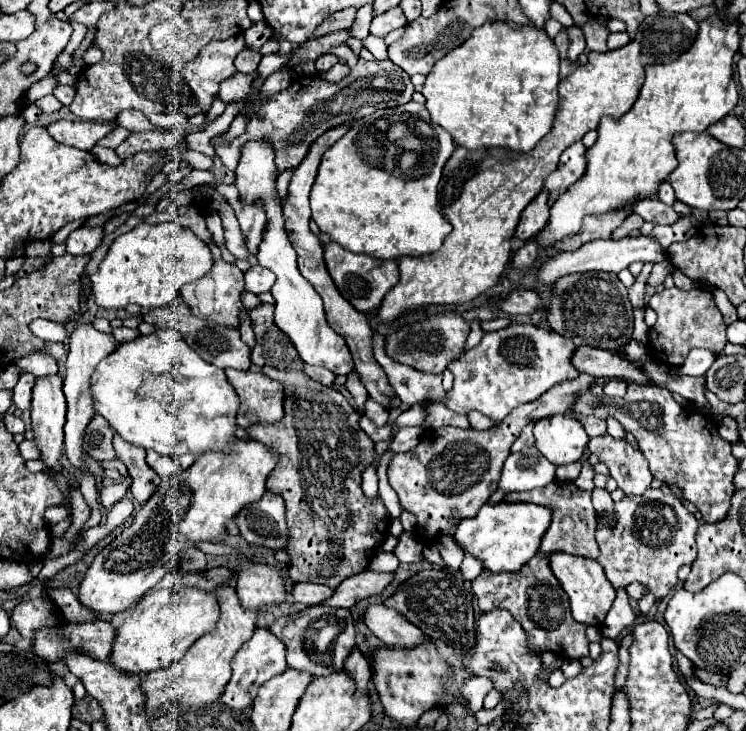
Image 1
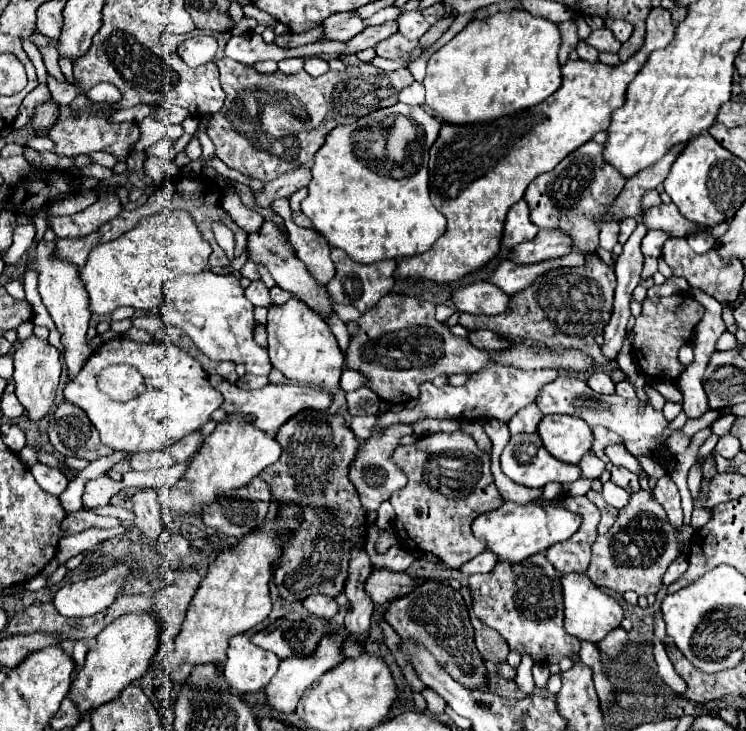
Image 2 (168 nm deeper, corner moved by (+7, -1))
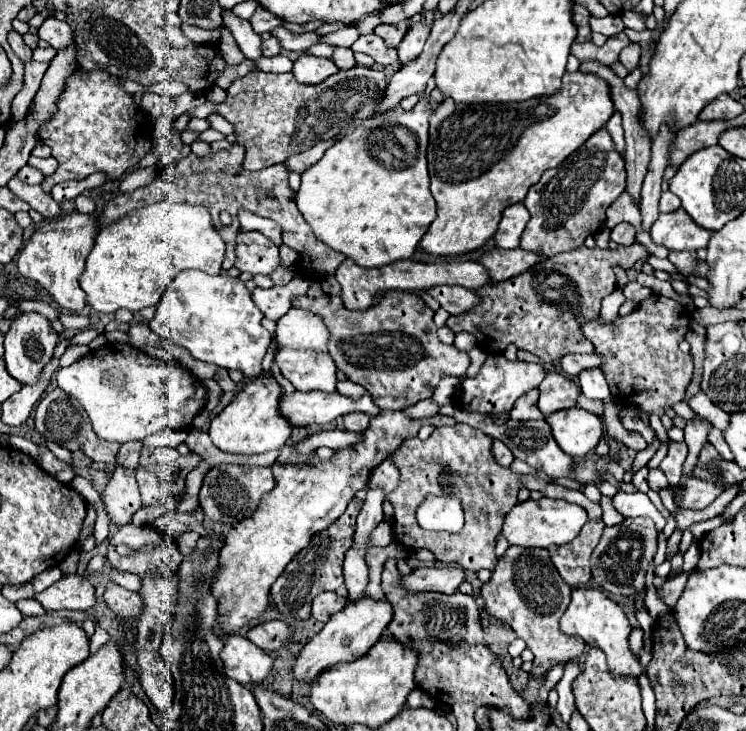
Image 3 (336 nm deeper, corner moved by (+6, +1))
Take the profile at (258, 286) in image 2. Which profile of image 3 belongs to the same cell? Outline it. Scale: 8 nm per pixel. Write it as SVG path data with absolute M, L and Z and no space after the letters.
M295 277L285 287L273 287L273 289L257 287L253 291L253 301L265 313L267 319L279 321L291 309L291 299L295 295L305 295L307 289L309 289L309 281L301 279L301 277Z

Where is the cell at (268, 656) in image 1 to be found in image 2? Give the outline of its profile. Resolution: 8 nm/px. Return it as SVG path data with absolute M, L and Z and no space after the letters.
M236 635L230 639L222 673L234 693L254 693L270 683L278 665L280 659L272 651L256 647L248 635Z

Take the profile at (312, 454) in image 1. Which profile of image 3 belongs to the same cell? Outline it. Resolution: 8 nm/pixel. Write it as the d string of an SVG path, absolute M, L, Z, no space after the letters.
M353 499L349 503L347 511L339 517L339 521L335 521L325 531L317 533L311 539L309 547L305 547L301 553L297 553L297 557L287 565L283 575L273 583L271 597L273 597L273 601L275 601L281 615L285 615L289 619L305 621L305 619L311 617L311 601L319 593L335 591L337 595L347 595L345 581L343 581L343 559L345 559L345 551L351 549L351 545L353 545L355 519L357 519L357 513L359 513L361 505L363 505L363 501Z

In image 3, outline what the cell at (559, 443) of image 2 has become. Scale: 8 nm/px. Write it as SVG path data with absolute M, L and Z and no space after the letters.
M581 407L561 409L549 415L547 421L559 447L573 459L591 453L603 437L603 421L595 413Z

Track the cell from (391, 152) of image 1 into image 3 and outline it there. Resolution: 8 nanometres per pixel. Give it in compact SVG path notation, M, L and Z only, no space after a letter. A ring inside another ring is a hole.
M421 99L411 111L397 107L385 115L371 117L347 133L345 139L327 149L325 155L301 175L301 187L295 197L299 211L319 241L347 255L359 267L383 267L399 259L409 259L437 215L435 201L429 191L429 171L425 157L431 111L433 109L429 101ZM405 135L413 135L413 143L407 141ZM407 147L415 147L415 151L407 151ZM359 171L363 171L363 175L359 175Z

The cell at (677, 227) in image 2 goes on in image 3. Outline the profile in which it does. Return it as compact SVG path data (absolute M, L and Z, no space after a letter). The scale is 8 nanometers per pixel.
M671 191L661 193L661 199L659 199L659 211L661 213L671 213L671 211L677 211L679 207L681 207L681 201L675 193L671 193Z

